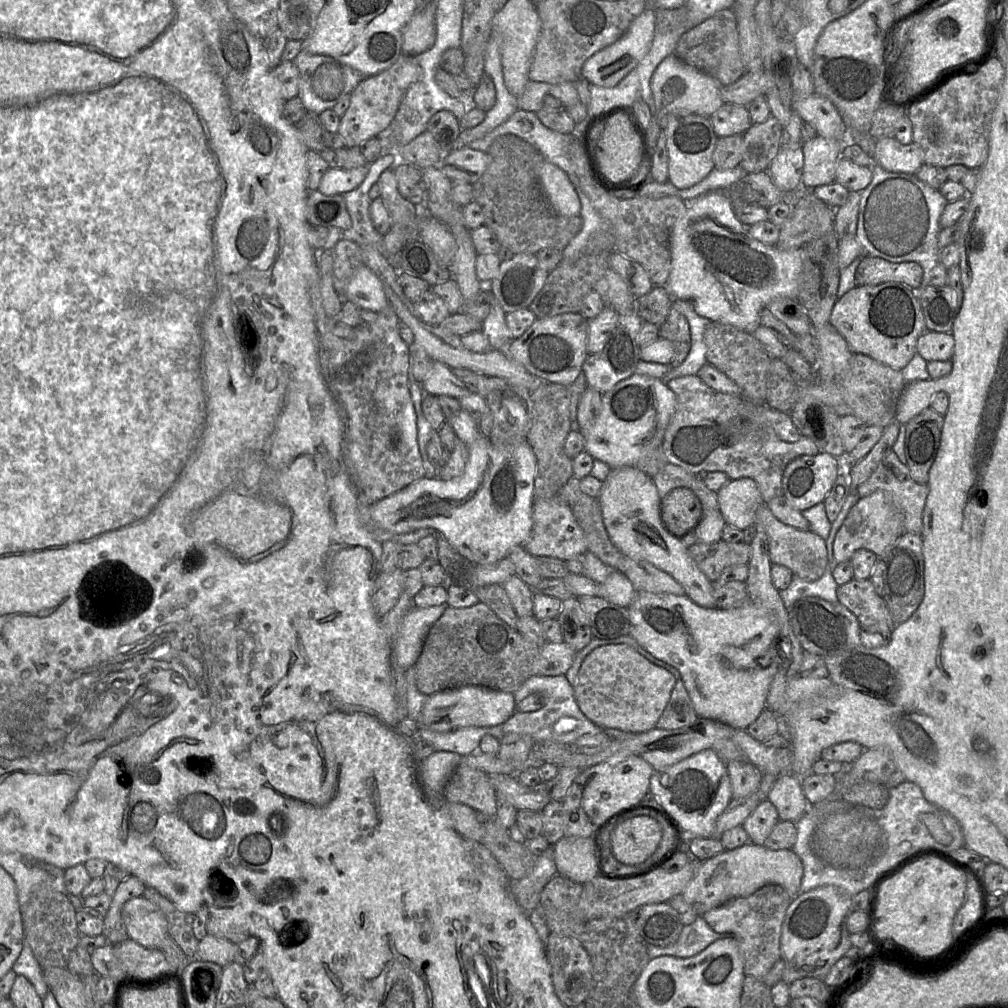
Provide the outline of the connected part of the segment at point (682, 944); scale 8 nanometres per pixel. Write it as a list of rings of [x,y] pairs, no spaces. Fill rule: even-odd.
[[[702,916],[690,925],[683,927],[678,940],[667,947],[648,946],[649,959],[655,959],[660,956],[673,956],[677,958],[693,957],[710,944],[719,939],[732,938],[730,933],[717,933],[713,931]]]

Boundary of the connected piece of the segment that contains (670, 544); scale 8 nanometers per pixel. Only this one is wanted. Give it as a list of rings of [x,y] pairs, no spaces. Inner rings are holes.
[[[634,466],[611,469],[604,481],[598,498],[602,519],[612,544],[623,554],[635,560],[646,561],[673,577],[684,588],[686,595],[700,607],[716,608],[712,582],[697,567],[688,548],[681,539],[672,535],[665,528],[661,519],[661,498],[652,478]]]

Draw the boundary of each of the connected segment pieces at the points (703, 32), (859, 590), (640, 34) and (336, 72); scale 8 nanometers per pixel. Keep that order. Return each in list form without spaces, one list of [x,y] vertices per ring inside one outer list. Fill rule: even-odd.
[[[731,9],[720,10],[683,33],[673,53],[686,64],[713,76],[722,86],[731,85],[746,73],[739,47],[736,15]]]
[[[852,579],[838,586],[837,600],[859,621],[860,625],[877,625],[881,629],[892,629],[890,613],[870,581]]]
[[[648,7],[630,24],[626,32],[614,43],[603,48],[588,58],[582,66],[581,77],[599,87],[616,86],[630,71],[632,71],[647,53],[655,30],[655,13]]]
[[[303,49],[293,60],[299,71],[298,97],[308,112],[319,115],[332,109],[344,96],[350,95],[365,77],[353,68],[326,55],[310,54]]]

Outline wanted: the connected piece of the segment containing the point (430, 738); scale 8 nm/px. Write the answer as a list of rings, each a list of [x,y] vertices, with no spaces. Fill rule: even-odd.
[[[465,727],[450,732],[421,728],[414,737],[416,740],[429,743],[436,752],[447,751],[466,756],[478,751],[480,741],[486,734],[488,734],[488,727]]]

